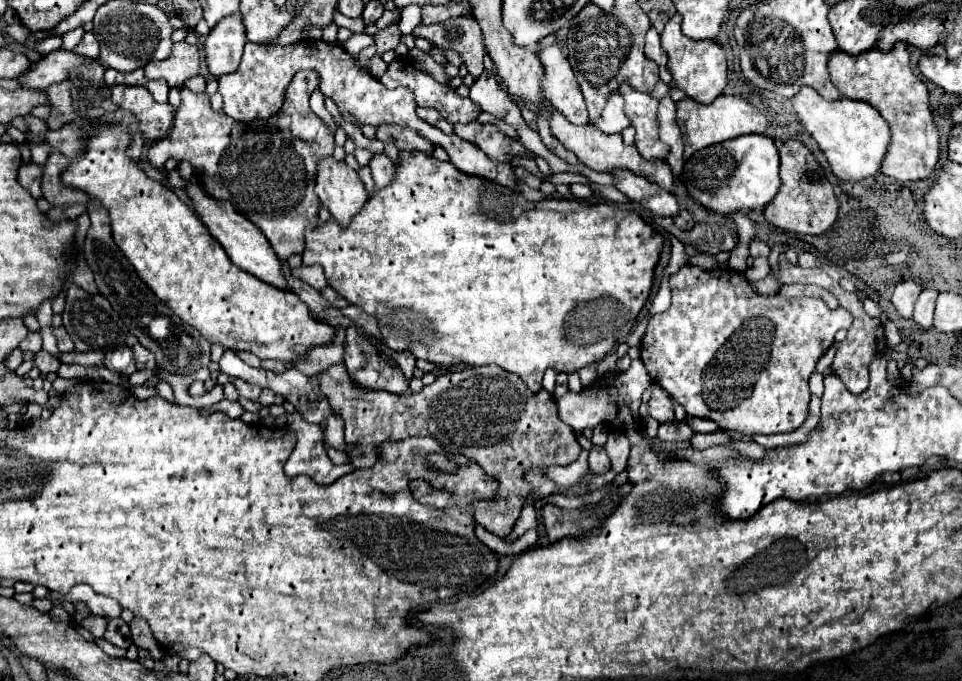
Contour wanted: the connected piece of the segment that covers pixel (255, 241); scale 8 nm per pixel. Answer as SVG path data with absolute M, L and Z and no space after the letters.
M196 178L188 180L188 194L196 206L196 214L200 216L200 220L206 224L208 232L220 242L220 246L226 250L226 254L230 256L230 260L246 270L248 274L260 278L266 284L272 284L280 290L290 290L284 274L282 274L282 264L276 258L276 252L272 250L270 242L264 238L264 234L260 234L260 230L254 226L254 222L248 222L248 218L244 218L242 214L236 214L234 206L230 202L216 202L212 198L208 198L208 194L204 194L202 186L196 182Z

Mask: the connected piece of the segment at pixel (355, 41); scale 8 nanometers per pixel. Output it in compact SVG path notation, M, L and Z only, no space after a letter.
M353 34L345 43L345 50L350 54L357 55L362 49L374 44L372 35Z

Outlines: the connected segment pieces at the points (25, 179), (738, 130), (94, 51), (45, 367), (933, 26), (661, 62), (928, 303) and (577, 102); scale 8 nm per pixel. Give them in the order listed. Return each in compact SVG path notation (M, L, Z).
M22 162L18 168L18 184L28 188L36 200L42 198L42 172L44 168L34 162Z
M724 94L718 96L712 104L700 104L692 98L684 98L676 104L676 118L684 134L684 160L688 160L696 150L706 148L710 144L732 140L744 134L766 134L768 130L768 120L758 108L754 108L744 98Z
M86 32L84 38L78 42L78 46L74 48L74 52L80 54L80 56L86 56L86 58L94 58L96 60L100 56L100 48L98 48L98 40L94 38L94 34L92 32Z
M40 350L32 362L34 362L34 368L38 368L42 374L56 372L58 366L60 366L58 358L54 358L52 354L48 354L48 352L44 352L44 350Z
M916 18L904 20L898 24L890 24L882 30L880 42L876 44L880 50L888 52L894 48L896 42L906 42L922 52L932 50L938 46L940 36L944 32L944 24L940 18Z
M650 28L648 34L646 34L644 54L646 54L646 58L650 58L652 62L656 62L658 66L666 66L666 62L668 62L666 52L660 48L660 36L658 36L658 32L654 28Z
M922 290L922 294L916 300L916 308L914 308L912 320L918 326L922 326L924 330L930 330L932 328L932 314L934 314L936 296L938 296L936 290Z
M552 44L540 48L540 60L544 62L544 94L546 98L572 122L572 124L588 124L586 102L576 82L576 76L570 68L568 58L562 50Z

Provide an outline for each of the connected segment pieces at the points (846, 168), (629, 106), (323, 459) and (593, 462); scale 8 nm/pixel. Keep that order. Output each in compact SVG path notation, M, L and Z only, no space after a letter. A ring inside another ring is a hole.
M804 86L792 98L792 104L796 108L800 124L808 130L808 134L826 154L836 178L840 178L842 182L860 182L880 172L882 160L890 144L890 126L876 108L866 102L848 98L830 102L810 86Z
M620 84L618 92L624 98L624 112L636 128L636 148L646 158L664 160L670 148L660 140L660 122L658 122L658 100L638 92L630 84Z
M290 414L286 420L286 426L296 432L296 446L294 452L290 454L284 474L286 476L300 476L306 474L318 484L332 484L340 476L346 476L354 472L356 468L352 464L336 466L326 450L324 450L324 440L322 440L322 430L318 424L310 424L300 414Z
M592 446L588 456L588 466L592 474L604 474L610 470L610 458L604 454L602 446Z

